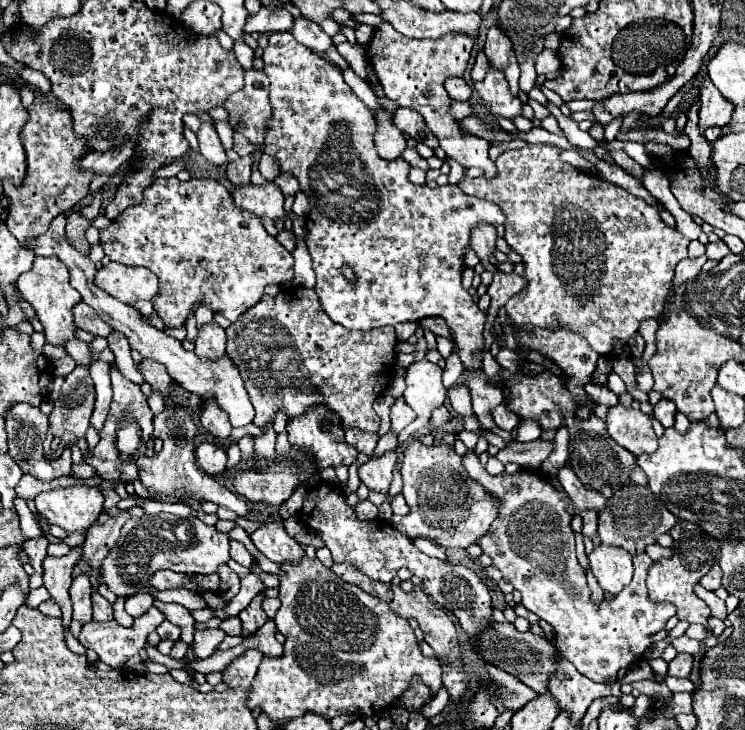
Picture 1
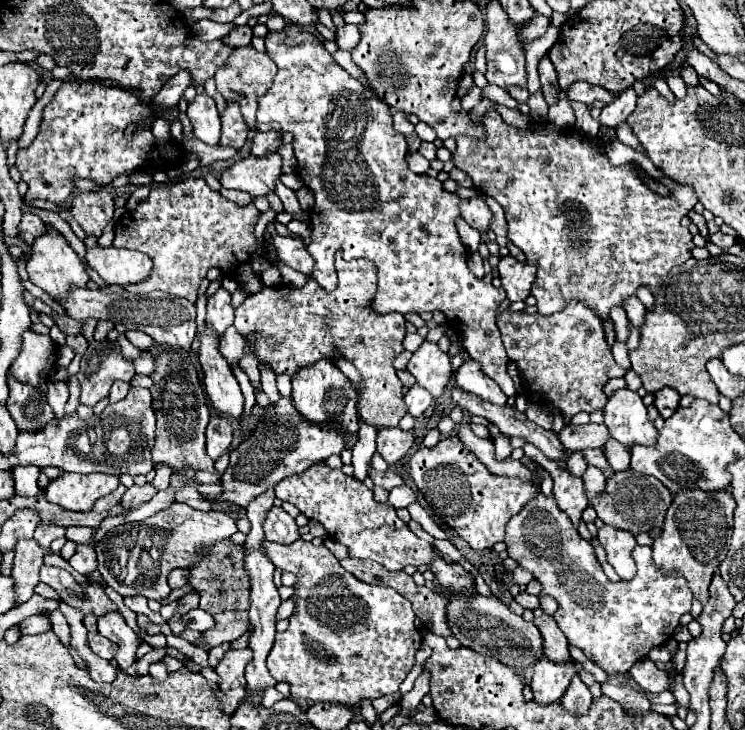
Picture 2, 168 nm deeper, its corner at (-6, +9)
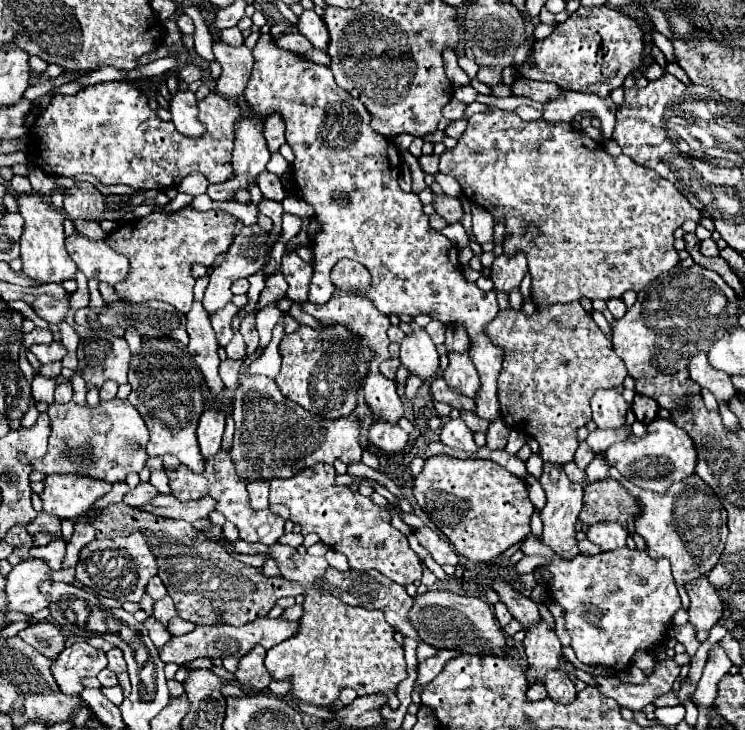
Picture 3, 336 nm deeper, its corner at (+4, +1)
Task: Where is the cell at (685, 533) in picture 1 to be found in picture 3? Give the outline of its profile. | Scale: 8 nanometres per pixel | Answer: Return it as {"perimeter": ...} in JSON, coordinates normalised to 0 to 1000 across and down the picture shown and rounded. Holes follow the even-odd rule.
{"perimeter":[[[936,649],[914,663],[903,663],[893,679],[866,674],[852,663],[844,663],[836,652],[831,652],[831,660],[836,660],[836,666],[842,666],[863,690],[863,707],[852,715],[852,726],[866,740],[868,759],[877,767],[895,764],[901,770],[909,803],[922,803],[925,797],[949,789],[962,773],[979,729],[976,701],[962,677]]]}

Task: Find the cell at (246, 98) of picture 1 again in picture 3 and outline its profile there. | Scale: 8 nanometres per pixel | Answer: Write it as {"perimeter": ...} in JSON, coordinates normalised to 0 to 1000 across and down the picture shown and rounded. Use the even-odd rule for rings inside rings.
{"perimeter":[[[286,49],[286,74],[299,93],[297,104],[289,107],[289,123],[307,137],[323,137],[340,99],[337,68],[332,63],[305,63]]]}

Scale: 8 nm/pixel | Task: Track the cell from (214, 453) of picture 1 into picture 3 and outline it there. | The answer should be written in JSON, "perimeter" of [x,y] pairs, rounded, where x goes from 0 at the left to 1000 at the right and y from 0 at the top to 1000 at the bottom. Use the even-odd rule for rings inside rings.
{"perimeter":[[[275,562],[267,575],[267,586],[264,586],[267,614],[275,630],[294,619],[299,589],[302,589],[302,570],[289,562]]]}

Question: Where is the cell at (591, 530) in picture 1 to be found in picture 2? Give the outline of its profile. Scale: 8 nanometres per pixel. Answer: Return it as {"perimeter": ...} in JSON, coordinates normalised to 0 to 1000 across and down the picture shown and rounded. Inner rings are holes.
{"perimeter":[[[788,638],[785,649],[783,649],[783,658],[785,658],[785,666],[788,666],[788,679],[791,682],[804,679],[804,674],[809,674],[809,668],[812,668],[809,644],[804,644],[799,638]]]}

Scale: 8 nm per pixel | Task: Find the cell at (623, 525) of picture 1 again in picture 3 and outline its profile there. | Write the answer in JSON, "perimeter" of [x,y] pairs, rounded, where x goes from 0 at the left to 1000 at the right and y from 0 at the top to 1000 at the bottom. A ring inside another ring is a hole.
{"perimeter":[[[812,655],[785,666],[783,699],[777,712],[788,721],[804,715],[831,715],[842,723],[844,712],[855,712],[863,701],[860,688],[828,658]]]}

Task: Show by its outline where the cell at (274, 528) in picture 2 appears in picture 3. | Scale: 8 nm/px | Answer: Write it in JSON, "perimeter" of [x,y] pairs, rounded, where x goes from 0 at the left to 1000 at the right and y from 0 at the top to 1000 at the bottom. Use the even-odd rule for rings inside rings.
{"perimeter":[[[294,619],[291,625],[286,625],[286,630],[275,630],[272,649],[262,649],[243,636],[232,649],[227,649],[227,666],[230,666],[230,677],[240,685],[264,685],[272,679],[286,679],[291,685],[289,699],[297,701],[307,715],[313,715],[318,721],[321,734],[329,742],[350,742],[350,745],[364,748],[364,745],[374,742],[374,737],[383,732],[380,729],[380,718],[383,718],[380,710],[369,707],[361,696],[345,699],[345,701],[340,701],[334,696],[329,660],[318,652],[313,633],[307,630],[307,619]]]}

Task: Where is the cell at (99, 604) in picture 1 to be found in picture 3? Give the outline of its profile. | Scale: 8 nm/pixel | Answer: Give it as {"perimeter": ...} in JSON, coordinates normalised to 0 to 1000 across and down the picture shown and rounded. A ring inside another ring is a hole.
{"perimeter":[[[152,888],[144,893],[144,904],[146,904],[146,918],[154,921],[154,923],[162,923],[170,918],[170,910],[168,910],[168,901],[165,901],[165,893],[160,888]]]}

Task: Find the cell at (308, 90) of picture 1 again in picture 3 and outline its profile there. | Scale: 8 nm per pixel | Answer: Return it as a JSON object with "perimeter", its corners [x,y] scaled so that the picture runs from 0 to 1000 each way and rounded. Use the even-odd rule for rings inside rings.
{"perimeter":[[[350,47],[345,63],[340,66],[340,77],[340,110],[329,123],[329,140],[334,151],[348,162],[377,156],[383,167],[385,197],[396,211],[396,219],[391,225],[391,263],[423,285],[423,301],[431,310],[417,334],[420,381],[415,389],[415,414],[436,416],[442,411],[442,405],[447,403],[442,373],[452,356],[474,353],[485,359],[498,373],[495,408],[517,433],[549,430],[557,436],[560,430],[576,430],[579,436],[600,447],[613,444],[627,449],[632,468],[630,488],[646,515],[646,537],[638,548],[638,567],[651,575],[670,573],[672,553],[667,548],[667,515],[672,507],[675,482],[664,471],[659,471],[656,460],[651,458],[651,447],[670,427],[664,397],[648,400],[646,395],[640,395],[640,389],[624,384],[619,362],[613,356],[613,340],[595,321],[576,310],[576,296],[568,290],[562,268],[544,266],[536,258],[533,241],[538,233],[538,211],[533,200],[498,175],[498,156],[482,134],[474,134],[466,123],[452,118],[444,93],[407,82],[396,71],[374,66],[372,52],[364,47]]]}

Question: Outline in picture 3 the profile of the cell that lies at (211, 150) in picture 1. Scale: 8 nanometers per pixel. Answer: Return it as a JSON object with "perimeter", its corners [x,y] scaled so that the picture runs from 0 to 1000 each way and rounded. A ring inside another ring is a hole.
{"perimeter":[[[254,123],[240,126],[232,132],[227,142],[227,153],[232,159],[232,170],[240,184],[264,189],[275,184],[275,170],[267,164],[267,148],[264,148],[264,132]]]}

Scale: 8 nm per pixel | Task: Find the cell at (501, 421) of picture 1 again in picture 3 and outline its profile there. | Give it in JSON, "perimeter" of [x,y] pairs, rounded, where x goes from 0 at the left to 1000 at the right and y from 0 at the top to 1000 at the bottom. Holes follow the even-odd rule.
{"perimeter":[[[603,482],[603,501],[595,510],[595,518],[608,537],[616,537],[630,545],[638,545],[646,532],[643,512],[640,512],[635,496],[630,493],[627,482],[624,485]]]}

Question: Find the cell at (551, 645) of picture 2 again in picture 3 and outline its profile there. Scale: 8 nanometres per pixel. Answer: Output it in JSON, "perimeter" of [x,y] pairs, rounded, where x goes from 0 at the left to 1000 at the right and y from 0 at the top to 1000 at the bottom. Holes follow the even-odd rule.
{"perimeter":[[[664,795],[664,797],[662,797],[662,808],[670,811],[672,825],[681,827],[681,833],[683,833],[686,841],[689,841],[689,847],[691,847],[705,863],[710,863],[713,858],[718,858],[718,855],[726,852],[723,830],[721,830],[713,819],[699,816],[694,808],[689,808],[689,805],[686,805],[681,797],[675,797],[675,795]]]}

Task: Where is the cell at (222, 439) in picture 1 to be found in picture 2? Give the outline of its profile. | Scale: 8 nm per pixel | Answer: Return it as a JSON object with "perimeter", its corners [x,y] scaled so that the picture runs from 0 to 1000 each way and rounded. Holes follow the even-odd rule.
{"perimeter":[[[272,449],[267,474],[267,496],[275,510],[275,532],[289,564],[321,573],[326,564],[323,532],[299,488],[294,488],[294,460],[283,449]]]}

